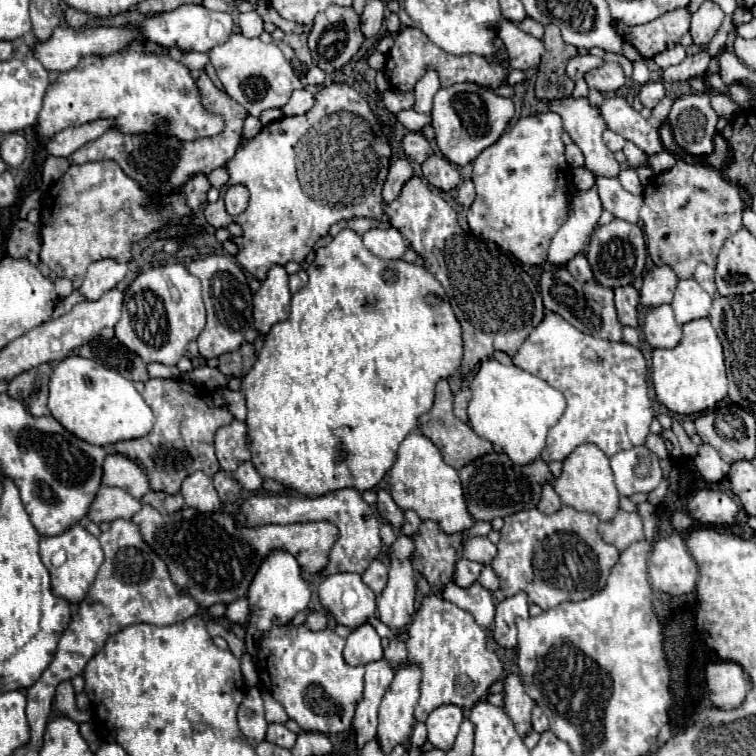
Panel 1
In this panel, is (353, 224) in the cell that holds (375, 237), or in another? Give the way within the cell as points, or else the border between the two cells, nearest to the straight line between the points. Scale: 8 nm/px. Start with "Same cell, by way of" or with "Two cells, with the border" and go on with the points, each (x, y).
Two cells, with the border (362, 237), (366, 232), (368, 232), (368, 230), (370, 230), (370, 228), (384, 228), (386, 230), (386, 228), (393, 227)

